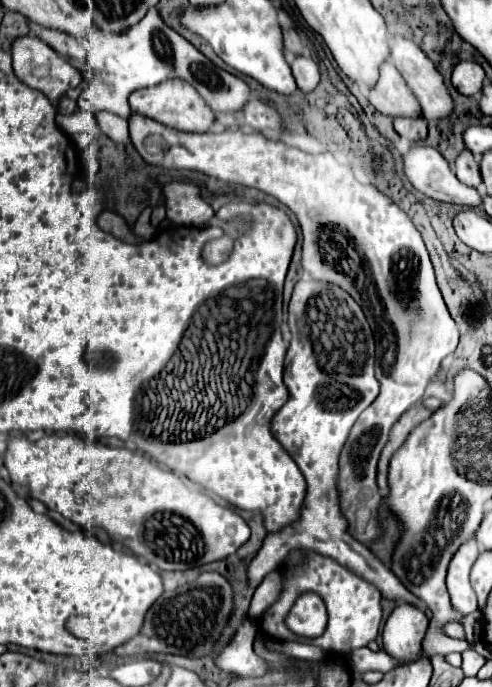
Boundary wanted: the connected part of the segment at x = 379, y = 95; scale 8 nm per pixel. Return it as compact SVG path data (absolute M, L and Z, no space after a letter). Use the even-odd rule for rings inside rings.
M391 63L381 65L379 81L367 93L367 99L379 113L389 117L423 117L417 97Z

